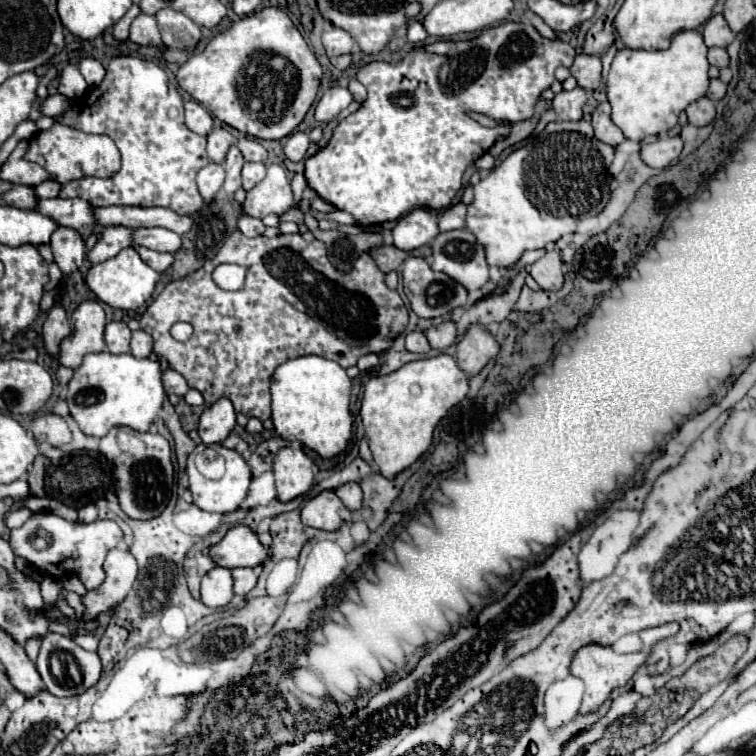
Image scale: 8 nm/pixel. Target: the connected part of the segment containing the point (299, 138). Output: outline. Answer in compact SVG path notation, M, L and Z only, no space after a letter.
M295 132L293 136L289 136L287 144L285 144L285 156L293 162L299 162L305 158L305 152L307 152L307 146L309 146L309 138L307 134L303 132Z

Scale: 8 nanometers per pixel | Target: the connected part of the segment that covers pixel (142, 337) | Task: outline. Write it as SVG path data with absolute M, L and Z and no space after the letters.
M137 330L133 332L133 338L131 338L131 354L135 358L149 358L153 352L153 338L143 332L143 330Z

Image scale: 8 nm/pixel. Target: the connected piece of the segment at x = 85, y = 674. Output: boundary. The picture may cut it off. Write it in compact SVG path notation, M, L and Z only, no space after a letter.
M51 632L41 638L41 648L37 656L37 672L43 678L45 688L53 696L77 696L97 684L101 676L101 660L97 652L83 650L71 638Z

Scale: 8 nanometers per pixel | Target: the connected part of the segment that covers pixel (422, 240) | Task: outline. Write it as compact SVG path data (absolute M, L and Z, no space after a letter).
M417 208L407 216L403 216L391 232L393 232L393 246L399 246L399 250L409 252L421 248L439 234L437 216L429 210Z

